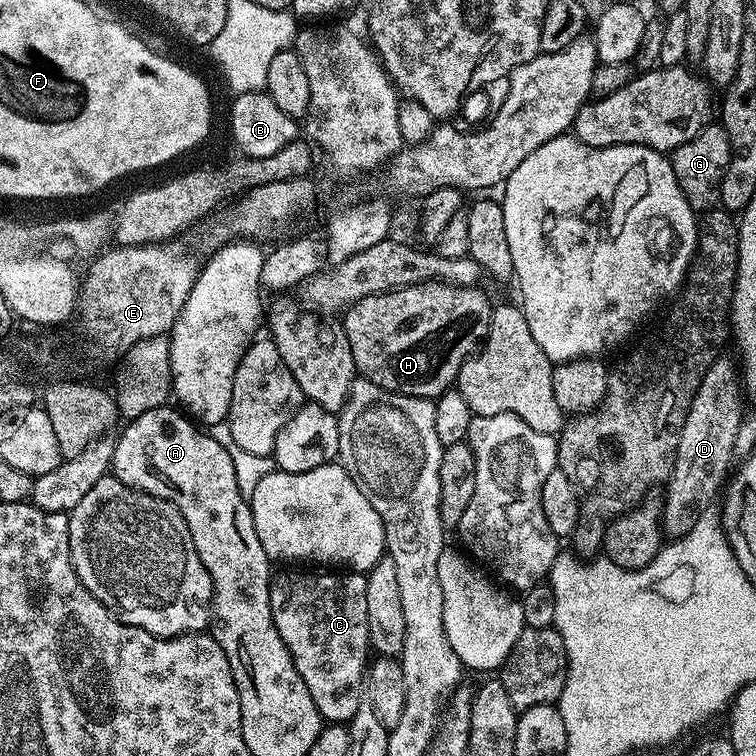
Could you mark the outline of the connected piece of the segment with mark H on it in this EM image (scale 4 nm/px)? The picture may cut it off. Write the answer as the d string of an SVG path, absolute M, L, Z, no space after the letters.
M419 284L359 300L342 316L357 373L403 396L435 398L449 391L460 367L488 334L493 305L480 291L479 287Z

